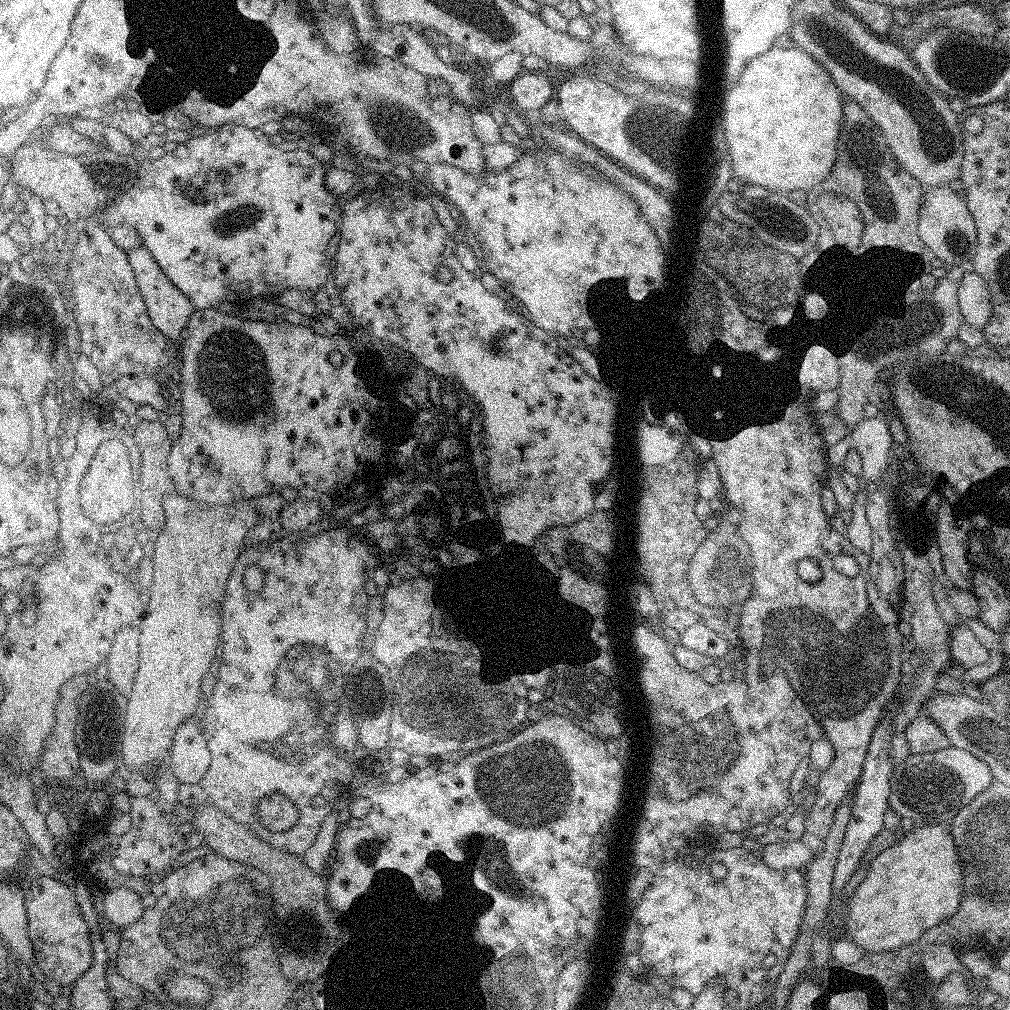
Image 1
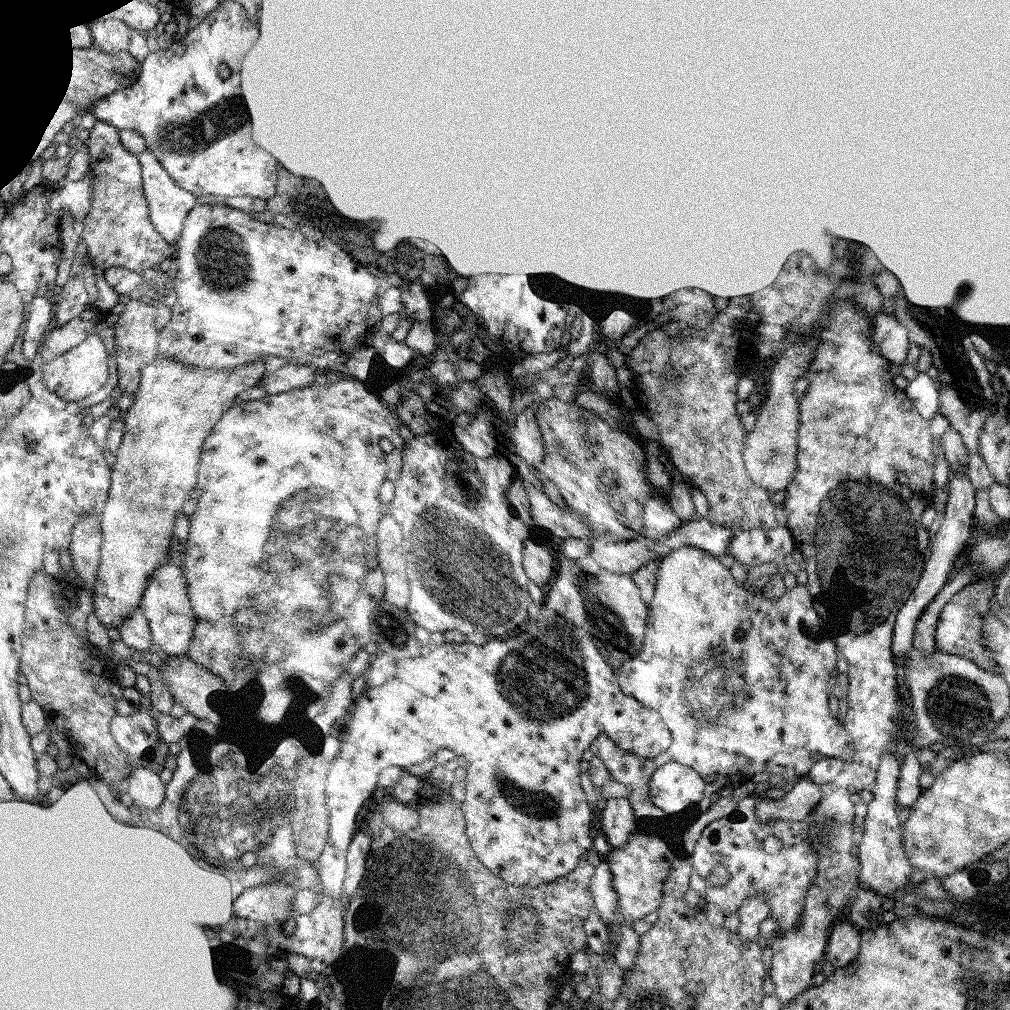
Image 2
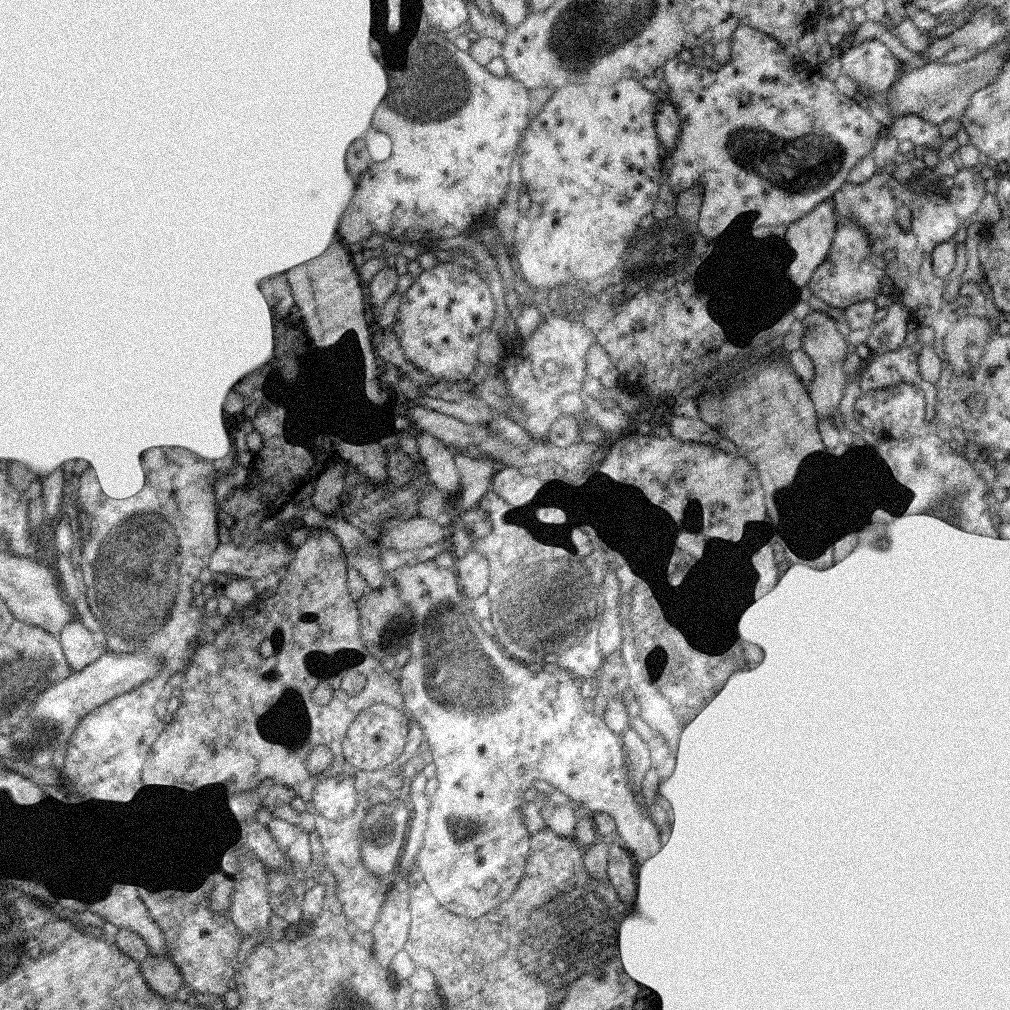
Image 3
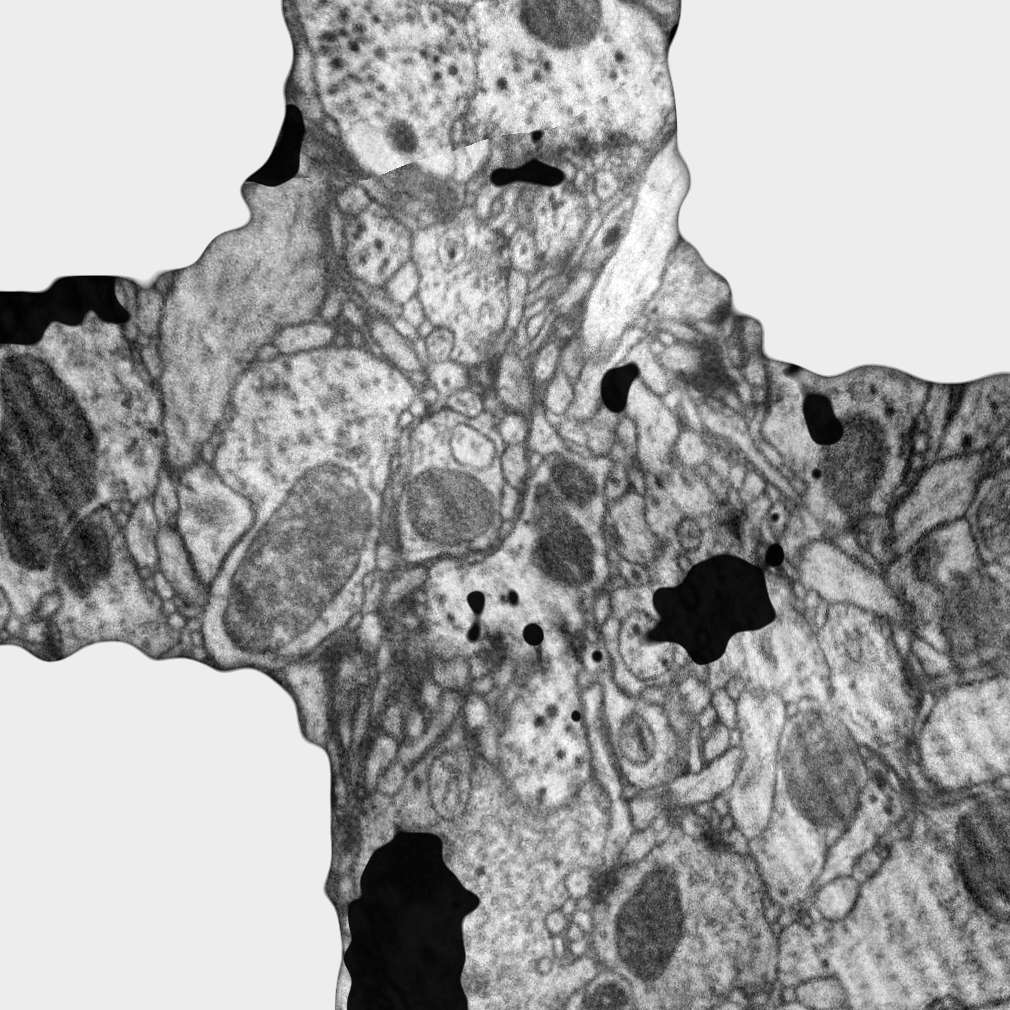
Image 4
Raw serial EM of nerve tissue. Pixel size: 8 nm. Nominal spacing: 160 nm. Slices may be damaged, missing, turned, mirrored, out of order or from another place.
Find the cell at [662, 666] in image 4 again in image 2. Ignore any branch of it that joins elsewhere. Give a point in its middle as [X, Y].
[518, 716]

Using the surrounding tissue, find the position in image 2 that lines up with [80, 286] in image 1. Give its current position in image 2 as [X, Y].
[87, 185]

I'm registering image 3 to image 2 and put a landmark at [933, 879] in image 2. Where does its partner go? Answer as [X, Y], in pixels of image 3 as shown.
[70, 907]

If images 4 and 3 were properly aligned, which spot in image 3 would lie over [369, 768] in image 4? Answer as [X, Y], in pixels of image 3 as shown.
[625, 866]

